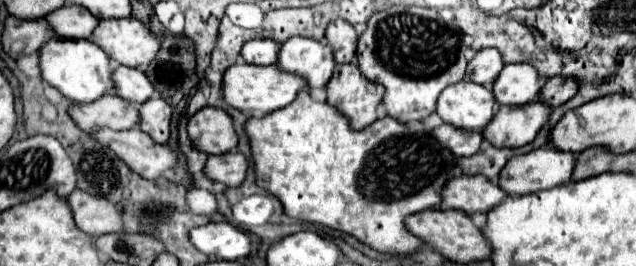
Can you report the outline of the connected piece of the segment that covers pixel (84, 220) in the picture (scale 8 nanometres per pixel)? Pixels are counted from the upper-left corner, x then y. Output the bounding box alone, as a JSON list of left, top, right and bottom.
[68,190,124,236]

